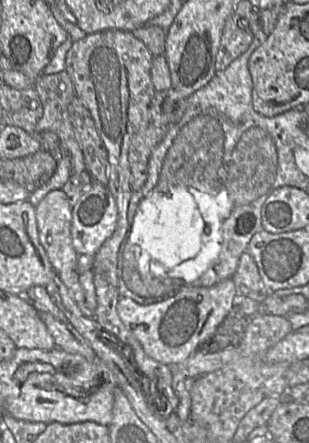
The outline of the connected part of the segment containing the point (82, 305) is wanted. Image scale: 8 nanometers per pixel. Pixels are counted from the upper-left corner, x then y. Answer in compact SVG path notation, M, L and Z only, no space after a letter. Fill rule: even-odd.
M62 190L49 192L35 207L38 236L47 257L59 279L68 288L79 308L87 317L95 316L95 311L89 310L82 285L79 281L77 270L77 258L79 254L75 250L71 237L72 207Z

